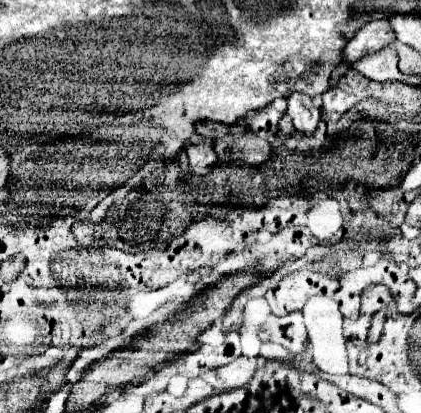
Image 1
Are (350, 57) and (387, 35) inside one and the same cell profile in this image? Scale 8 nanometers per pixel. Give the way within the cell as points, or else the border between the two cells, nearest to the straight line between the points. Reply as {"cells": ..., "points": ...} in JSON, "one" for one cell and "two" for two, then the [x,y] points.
{"cells":"one","points":[[363,38]]}

